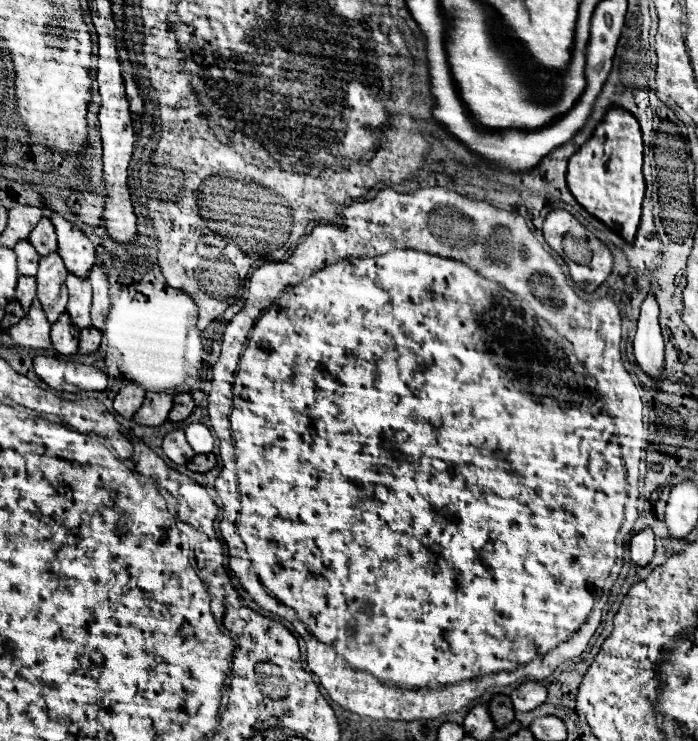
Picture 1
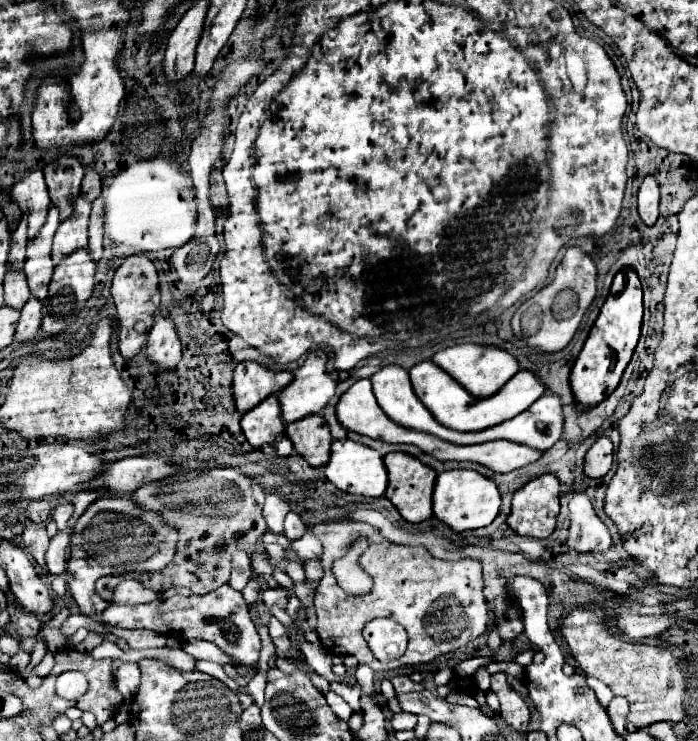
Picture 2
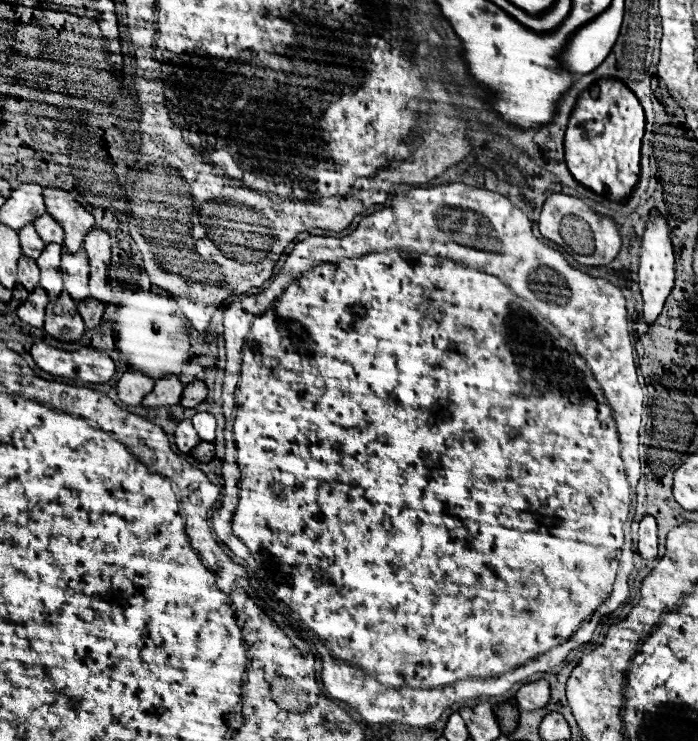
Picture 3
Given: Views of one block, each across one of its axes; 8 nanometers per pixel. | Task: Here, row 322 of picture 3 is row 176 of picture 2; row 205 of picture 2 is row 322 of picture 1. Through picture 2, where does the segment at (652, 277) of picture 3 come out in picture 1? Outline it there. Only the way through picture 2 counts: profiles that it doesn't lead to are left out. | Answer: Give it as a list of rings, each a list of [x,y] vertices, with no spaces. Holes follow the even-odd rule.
[[[652,292],[644,298],[640,306],[638,332],[634,338],[634,356],[640,368],[648,376],[658,380],[664,368],[664,342],[658,324],[658,302]]]

